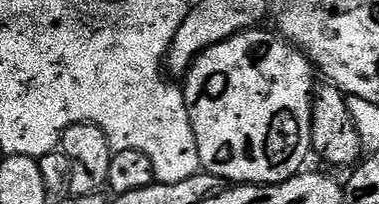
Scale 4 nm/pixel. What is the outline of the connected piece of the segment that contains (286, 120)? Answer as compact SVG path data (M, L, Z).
M252 30L249 32L238 32L230 36L225 42L214 44L212 48L206 48L203 53L195 59L195 63L187 69L185 79L187 84L182 85L183 96L187 99L189 118L193 126L193 134L197 138L197 154L204 173L215 175L226 182L235 184L280 184L289 178L293 178L298 172L304 171L307 155L312 155L311 147L311 106L315 99L317 83L317 69L310 58L303 53L303 49L295 47L290 40L285 39L278 31L263 32L264 30Z

